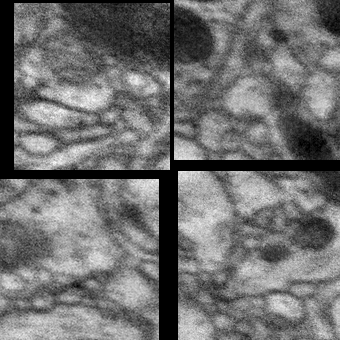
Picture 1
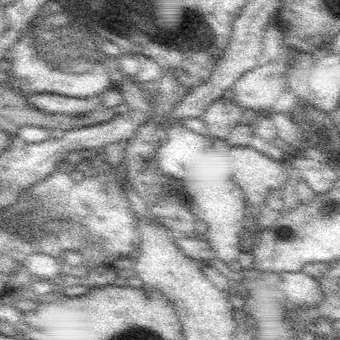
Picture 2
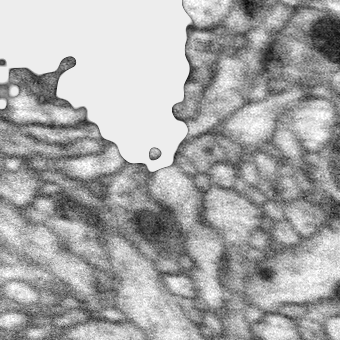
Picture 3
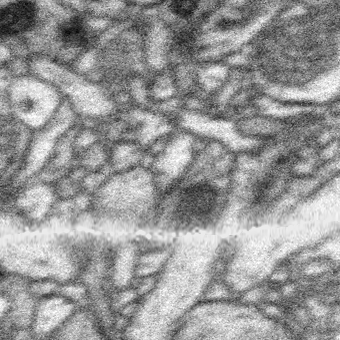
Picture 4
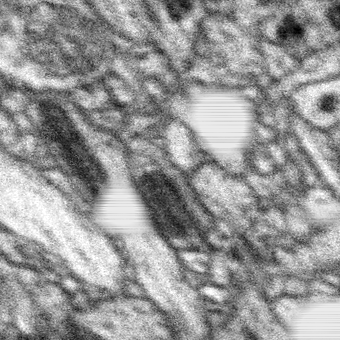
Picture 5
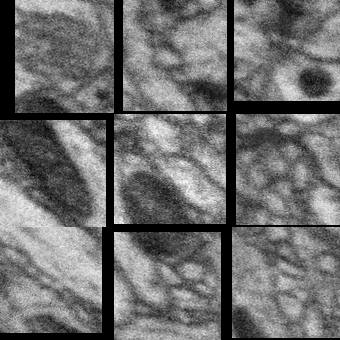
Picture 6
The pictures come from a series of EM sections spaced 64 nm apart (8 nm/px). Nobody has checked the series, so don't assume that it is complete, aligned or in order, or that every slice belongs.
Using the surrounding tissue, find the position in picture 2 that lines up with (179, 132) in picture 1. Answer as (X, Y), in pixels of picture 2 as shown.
(191, 128)

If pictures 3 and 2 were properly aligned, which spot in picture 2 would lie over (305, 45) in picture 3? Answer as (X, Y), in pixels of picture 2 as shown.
(314, 3)

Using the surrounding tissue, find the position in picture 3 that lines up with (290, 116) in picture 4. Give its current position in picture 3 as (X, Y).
(56, 138)

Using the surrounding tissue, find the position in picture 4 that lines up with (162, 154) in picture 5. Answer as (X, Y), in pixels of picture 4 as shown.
(195, 160)

